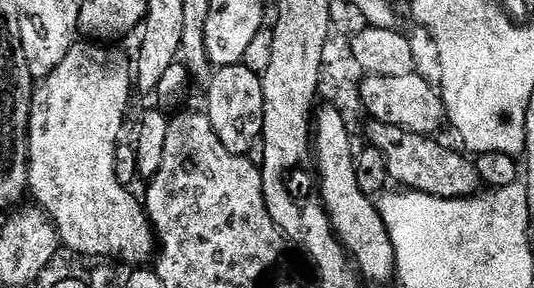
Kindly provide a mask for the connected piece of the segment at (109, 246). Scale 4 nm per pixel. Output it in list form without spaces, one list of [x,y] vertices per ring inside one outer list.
[[[82,40],[75,44],[60,64],[48,77],[37,83],[34,99],[30,105],[30,185],[29,193],[34,194],[33,201],[41,206],[49,218],[54,221],[58,229],[58,241],[63,247],[66,246],[74,254],[87,254],[94,260],[114,260],[110,258],[123,258],[126,262],[138,262],[134,264],[146,264],[155,257],[156,239],[154,227],[150,225],[150,218],[146,215],[143,203],[133,198],[131,191],[122,186],[117,180],[115,168],[115,154],[120,143],[118,133],[122,130],[122,121],[126,118],[126,109],[130,106],[130,90],[132,94],[132,62],[125,58],[118,50],[109,50],[111,47],[106,44],[95,44],[90,40]]]

